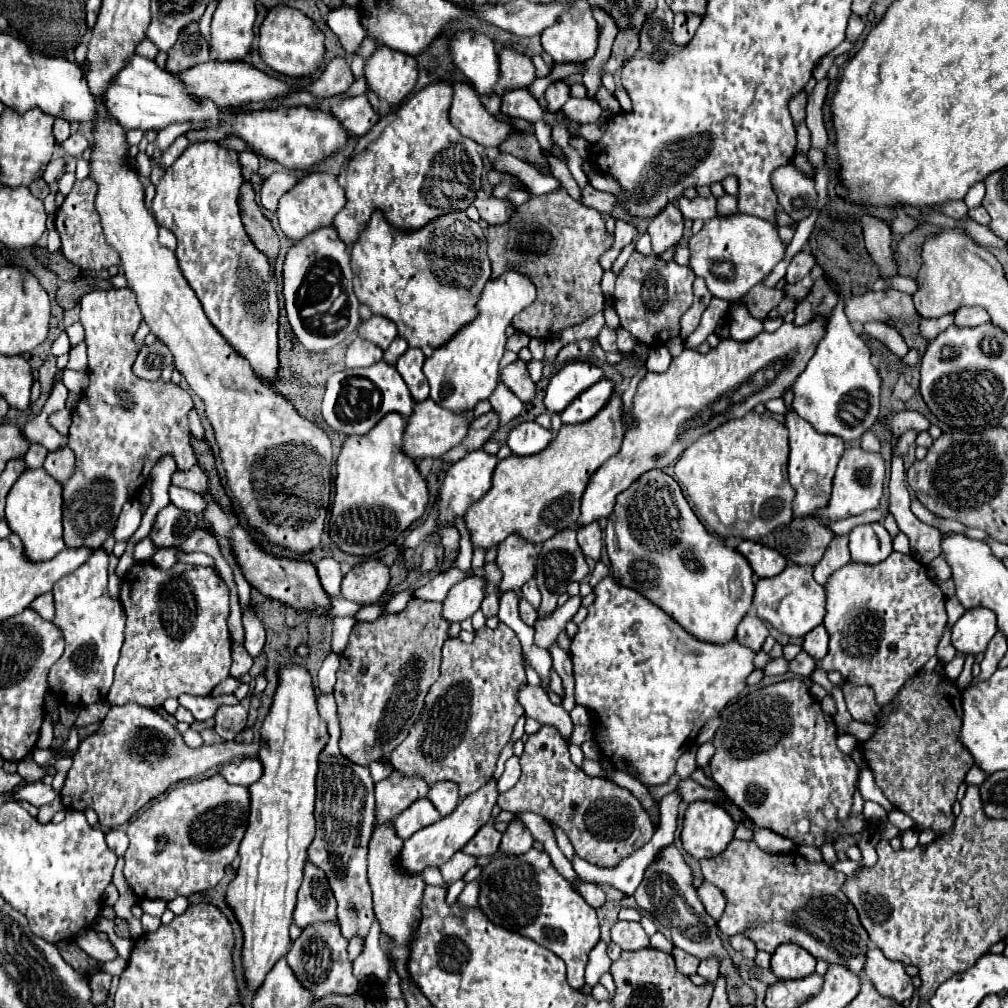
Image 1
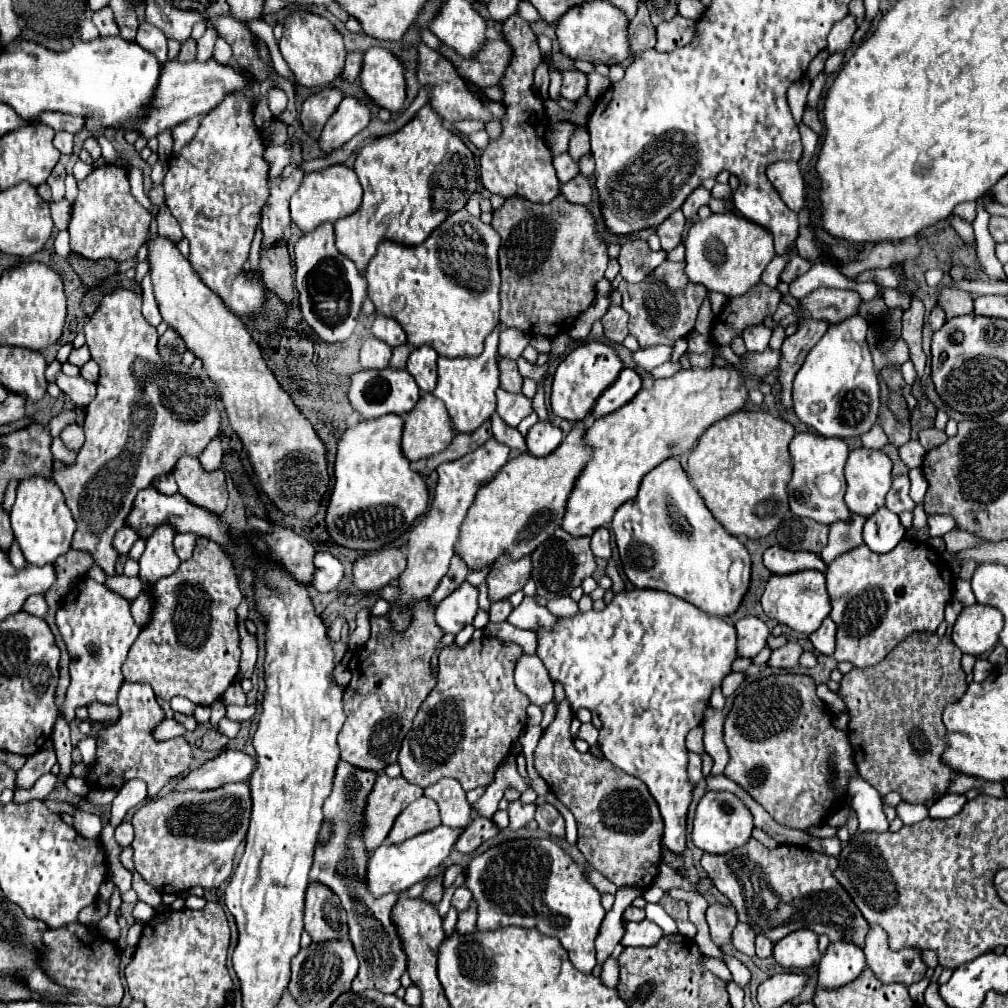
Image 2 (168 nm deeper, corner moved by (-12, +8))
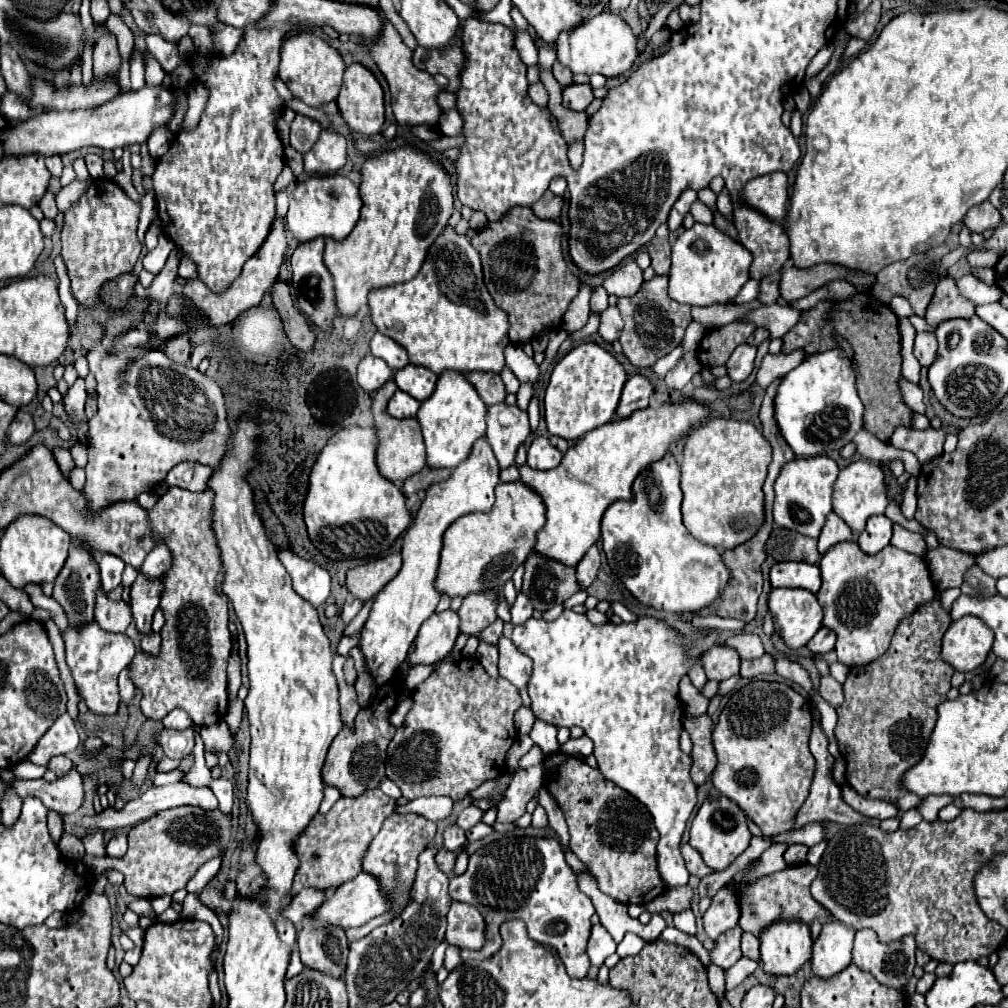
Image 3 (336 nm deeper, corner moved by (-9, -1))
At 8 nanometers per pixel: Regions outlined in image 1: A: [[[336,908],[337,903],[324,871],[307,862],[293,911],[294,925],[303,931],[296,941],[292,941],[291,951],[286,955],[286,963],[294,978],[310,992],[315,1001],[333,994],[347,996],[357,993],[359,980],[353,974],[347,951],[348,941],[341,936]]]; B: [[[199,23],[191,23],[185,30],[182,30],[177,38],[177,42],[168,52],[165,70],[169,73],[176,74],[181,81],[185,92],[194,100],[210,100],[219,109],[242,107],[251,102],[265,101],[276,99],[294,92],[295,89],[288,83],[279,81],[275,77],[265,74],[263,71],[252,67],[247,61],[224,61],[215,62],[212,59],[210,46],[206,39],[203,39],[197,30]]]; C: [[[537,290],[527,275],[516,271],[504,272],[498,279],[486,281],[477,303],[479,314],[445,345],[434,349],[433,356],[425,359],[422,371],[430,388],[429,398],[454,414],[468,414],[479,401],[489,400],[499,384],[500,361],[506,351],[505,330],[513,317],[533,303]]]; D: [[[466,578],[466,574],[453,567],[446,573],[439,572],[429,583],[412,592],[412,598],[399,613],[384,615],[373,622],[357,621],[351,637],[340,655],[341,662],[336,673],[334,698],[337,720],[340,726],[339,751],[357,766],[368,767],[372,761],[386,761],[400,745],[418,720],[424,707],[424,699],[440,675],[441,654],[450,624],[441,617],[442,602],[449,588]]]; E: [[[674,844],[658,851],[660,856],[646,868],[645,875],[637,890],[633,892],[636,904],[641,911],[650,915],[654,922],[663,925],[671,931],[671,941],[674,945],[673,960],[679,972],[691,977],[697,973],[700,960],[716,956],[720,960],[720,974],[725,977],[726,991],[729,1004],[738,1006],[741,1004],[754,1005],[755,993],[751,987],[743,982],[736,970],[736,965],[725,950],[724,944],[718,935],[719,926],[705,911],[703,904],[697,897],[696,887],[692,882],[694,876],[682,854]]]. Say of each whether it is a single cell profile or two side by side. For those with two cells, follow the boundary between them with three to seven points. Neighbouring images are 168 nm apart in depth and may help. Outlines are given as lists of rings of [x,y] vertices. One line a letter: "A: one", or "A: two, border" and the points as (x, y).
A: two, border (337, 922), (322, 922), (305, 926), (302, 929)
B: two, border (211, 59), (189, 66), (176, 74)
C: one
D: two, border (412, 598), (416, 597), (441, 602)
E: two, border (674, 948), (681, 948), (693, 954), (699, 960)

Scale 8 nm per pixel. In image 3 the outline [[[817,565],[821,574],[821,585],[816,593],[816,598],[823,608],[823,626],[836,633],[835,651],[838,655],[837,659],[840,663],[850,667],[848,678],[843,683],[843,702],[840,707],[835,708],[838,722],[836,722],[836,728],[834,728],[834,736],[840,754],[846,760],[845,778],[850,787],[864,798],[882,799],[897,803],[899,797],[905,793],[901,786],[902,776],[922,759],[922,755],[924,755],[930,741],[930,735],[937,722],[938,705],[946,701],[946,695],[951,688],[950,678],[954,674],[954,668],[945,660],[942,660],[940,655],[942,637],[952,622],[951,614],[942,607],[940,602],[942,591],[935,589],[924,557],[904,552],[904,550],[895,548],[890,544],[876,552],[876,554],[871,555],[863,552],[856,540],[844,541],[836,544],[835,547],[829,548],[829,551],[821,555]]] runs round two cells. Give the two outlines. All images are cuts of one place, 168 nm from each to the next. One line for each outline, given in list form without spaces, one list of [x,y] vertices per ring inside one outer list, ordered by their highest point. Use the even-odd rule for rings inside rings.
[[[856,540],[844,541],[821,555],[817,565],[821,574],[821,585],[816,598],[823,608],[823,626],[836,633],[837,659],[849,667],[865,666],[880,658],[889,648],[900,620],[910,617],[914,610],[934,599],[935,586],[924,557],[904,552],[890,544],[871,555],[863,552]]]
[[[935,589],[932,601],[922,604],[910,617],[900,620],[886,652],[870,664],[850,667],[848,678],[843,683],[844,699],[840,707],[835,708],[838,722],[834,736],[840,754],[846,760],[847,783],[864,798],[897,803],[899,797],[904,795],[902,776],[922,759],[937,722],[938,705],[947,699],[954,668],[942,660],[940,650],[942,637],[952,618],[950,612],[942,607],[941,594],[940,589]]]

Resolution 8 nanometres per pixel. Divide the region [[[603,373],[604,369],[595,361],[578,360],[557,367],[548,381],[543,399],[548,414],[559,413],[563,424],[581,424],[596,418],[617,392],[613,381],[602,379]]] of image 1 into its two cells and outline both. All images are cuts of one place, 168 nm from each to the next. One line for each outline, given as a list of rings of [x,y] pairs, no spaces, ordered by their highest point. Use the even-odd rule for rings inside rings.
[[[578,360],[557,367],[543,399],[548,414],[562,413],[577,396],[600,381],[603,373],[604,369],[595,361]]]
[[[609,379],[597,381],[560,413],[563,424],[581,424],[596,418],[596,415],[608,406],[616,392],[617,387],[613,381]]]

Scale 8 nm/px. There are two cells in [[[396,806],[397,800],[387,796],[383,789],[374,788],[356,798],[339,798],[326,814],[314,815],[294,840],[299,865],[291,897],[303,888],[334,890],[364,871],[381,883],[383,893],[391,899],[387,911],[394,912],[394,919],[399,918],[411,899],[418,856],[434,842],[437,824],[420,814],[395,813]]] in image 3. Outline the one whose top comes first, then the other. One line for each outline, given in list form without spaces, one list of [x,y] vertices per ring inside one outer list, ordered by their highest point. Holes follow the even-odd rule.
[[[381,788],[364,792],[356,798],[339,798],[326,814],[316,814],[305,831],[294,840],[299,865],[294,875],[291,897],[303,888],[320,891],[334,890],[362,872],[365,857],[373,838],[382,829],[388,816],[395,813],[397,800],[390,798]]]
[[[391,814],[368,846],[365,857],[362,857],[362,871],[381,883],[383,893],[391,899],[387,911],[394,912],[394,919],[399,918],[409,904],[418,856],[426,846],[434,842],[436,826],[435,822],[430,822],[420,814]]]

